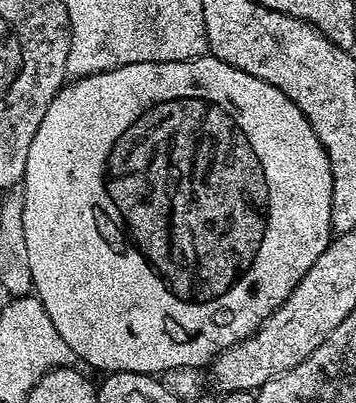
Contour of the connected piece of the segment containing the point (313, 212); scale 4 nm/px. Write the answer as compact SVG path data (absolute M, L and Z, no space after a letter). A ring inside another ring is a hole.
M214 56L194 58L188 62L142 62L141 64L125 64L121 68L106 70L100 74L90 74L84 78L74 79L70 84L64 85L57 92L53 104L45 112L41 124L37 128L37 136L33 136L33 144L29 144L29 160L25 160L25 172L23 173L24 186L24 238L25 248L28 252L28 264L31 269L31 285L34 293L43 302L45 312L53 322L53 328L57 328L62 339L75 353L80 363L88 362L96 366L102 372L133 372L134 374L150 374L162 376L169 369L177 368L207 368L214 362L215 357L225 352L233 344L245 340L259 329L259 325L272 314L272 312L293 292L293 288L299 286L299 282L313 268L317 256L325 252L325 248L331 243L333 231L331 228L331 205L333 204L333 176L327 150L317 140L317 132L305 120L301 111L295 109L293 100L285 96L273 84L265 84L265 80L257 80L257 76L249 76L249 72L241 72L221 59Z

